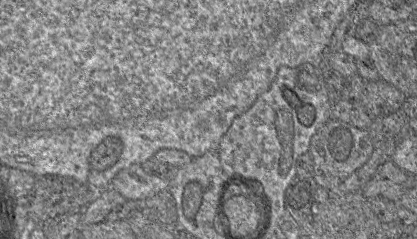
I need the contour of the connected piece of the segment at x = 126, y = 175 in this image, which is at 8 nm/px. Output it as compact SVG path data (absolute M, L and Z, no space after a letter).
M132 164L119 171L111 181L111 188L125 199L142 203L161 190L167 190L169 180L160 175L147 174L141 164Z

